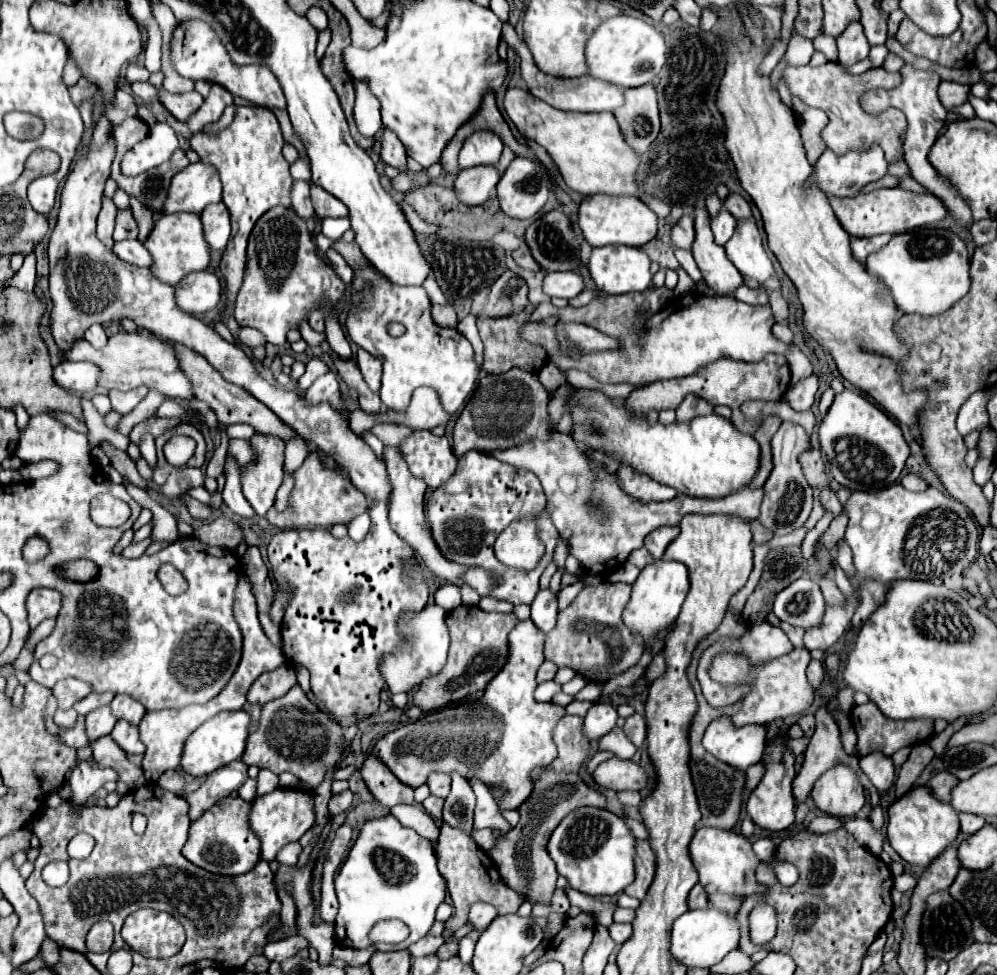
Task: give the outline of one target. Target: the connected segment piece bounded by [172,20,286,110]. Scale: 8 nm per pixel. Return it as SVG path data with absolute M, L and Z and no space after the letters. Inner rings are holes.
M186 20L182 24L178 24L174 38L182 38L180 44L180 52L172 52L172 60L176 64L178 74L182 74L184 78L190 80L208 80L214 84L224 86L230 94L240 96L244 100L248 100L250 104L256 106L266 106L266 108L284 108L286 110L286 96L282 92L282 86L278 82L278 78L270 72L266 66L236 66L226 48L222 46L220 38L216 36L216 32L204 24L204 22L196 22L196 20Z

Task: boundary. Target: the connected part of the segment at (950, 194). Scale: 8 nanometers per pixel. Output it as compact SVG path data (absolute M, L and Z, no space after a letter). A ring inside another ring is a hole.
M904 64L904 68L900 72L904 76L904 82L898 88L864 92L862 98L860 98L862 108L866 108L868 114L882 114L888 108L900 108L906 114L908 132L906 132L906 140L904 140L904 160L906 160L908 168L912 170L912 178L918 180L922 186L926 186L934 196L942 198L946 208L950 210L950 214L958 220L958 224L962 224L962 226L964 224L972 224L972 212L966 206L966 202L952 190L952 186L928 162L930 146L936 142L936 138L938 138L938 134L940 134L940 130L942 130L944 122L946 122L946 116L948 116L948 114L944 114L944 106L940 104L938 94L936 94L938 84L940 84L940 76L934 74L934 72L916 70L910 64Z

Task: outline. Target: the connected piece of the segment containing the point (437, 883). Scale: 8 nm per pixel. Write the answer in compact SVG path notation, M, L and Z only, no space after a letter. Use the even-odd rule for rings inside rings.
M392 814L368 820L358 840L354 842L348 860L340 868L336 880L336 896L340 910L336 916L336 940L346 948L368 948L374 942L368 938L372 926L380 920L398 918L410 928L404 946L378 946L382 952L408 948L418 942L434 924L436 908L446 898L446 880L438 872L434 846L416 830L404 828Z

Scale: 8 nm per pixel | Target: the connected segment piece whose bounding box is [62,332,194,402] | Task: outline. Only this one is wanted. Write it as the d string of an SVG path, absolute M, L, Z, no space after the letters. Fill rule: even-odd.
M120 332L108 338L108 344L100 350L96 350L88 340L78 338L74 340L74 344L68 348L68 352L62 352L62 356L66 360L88 360L92 364L96 364L102 372L102 388L112 390L132 390L140 384L146 384L148 388L158 388L160 392L164 392L168 398L172 400L182 400L188 402L192 400L192 392L190 392L190 382L184 376L184 372L178 368L178 360L176 354L170 346L166 346L164 342L156 340L150 334L144 332Z

